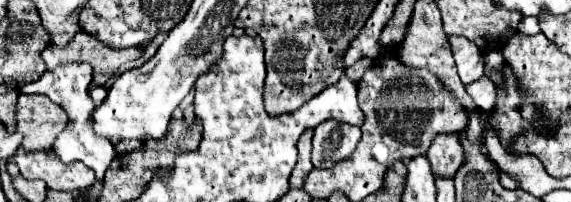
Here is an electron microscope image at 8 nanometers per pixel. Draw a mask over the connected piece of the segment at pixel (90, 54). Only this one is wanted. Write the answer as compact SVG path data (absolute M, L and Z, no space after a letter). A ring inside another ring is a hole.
M80 32L74 36L68 46L54 46L50 44L42 58L46 62L46 68L52 70L56 66L64 66L68 62L88 62L94 68L94 84L106 84L114 78L114 74L124 66L128 60L140 58L144 54L144 48L126 48L126 50L114 50L108 44L96 40L96 36L88 32Z

